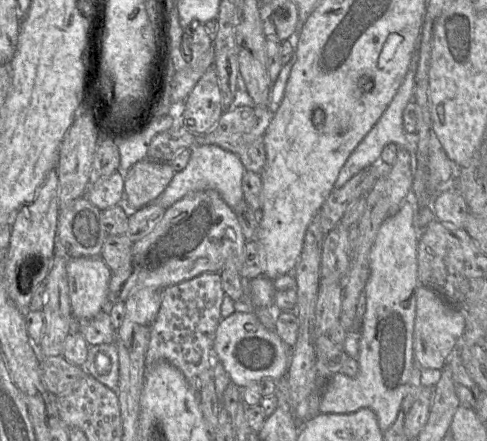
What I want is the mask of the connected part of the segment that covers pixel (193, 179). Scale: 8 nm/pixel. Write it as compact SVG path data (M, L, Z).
M213 144L195 146L190 149L190 158L186 167L174 174L155 202L167 209L189 194L215 190L229 207L234 208L243 199L241 182L244 171L245 168L237 154Z

